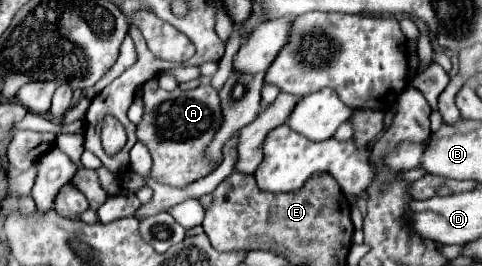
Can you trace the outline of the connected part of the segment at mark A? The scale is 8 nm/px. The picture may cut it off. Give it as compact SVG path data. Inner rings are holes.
M150 80L150 84L142 86L144 98L144 118L138 124L138 140L144 142L154 158L152 178L170 184L170 186L186 186L194 180L200 180L214 172L218 164L214 164L206 156L208 144L214 140L216 132L222 126L222 110L218 92L210 84L202 84L194 90L172 90L166 92L158 86L158 80Z

